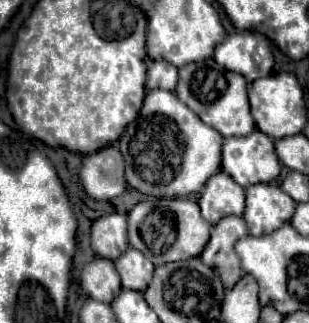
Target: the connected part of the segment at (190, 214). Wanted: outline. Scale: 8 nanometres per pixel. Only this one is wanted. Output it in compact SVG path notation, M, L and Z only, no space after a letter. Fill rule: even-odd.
M164 199L168 211L176 217L176 241L174 245L154 257L154 265L164 265L170 261L186 261L198 257L210 239L210 223L206 223L198 211L198 203L192 199Z

